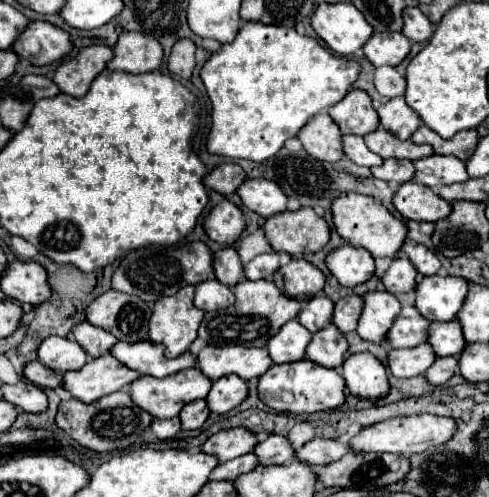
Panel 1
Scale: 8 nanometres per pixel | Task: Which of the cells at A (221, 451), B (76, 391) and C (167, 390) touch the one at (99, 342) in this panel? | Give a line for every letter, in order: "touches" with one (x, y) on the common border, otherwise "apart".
A: apart
B: touches (99, 355)
C: apart

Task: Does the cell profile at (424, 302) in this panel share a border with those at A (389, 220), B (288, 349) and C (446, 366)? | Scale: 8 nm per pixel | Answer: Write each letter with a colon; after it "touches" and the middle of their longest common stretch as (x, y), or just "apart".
A: apart
B: apart
C: apart

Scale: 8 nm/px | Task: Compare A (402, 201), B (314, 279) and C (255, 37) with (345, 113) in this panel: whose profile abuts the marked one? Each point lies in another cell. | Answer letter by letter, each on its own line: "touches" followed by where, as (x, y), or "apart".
A: apart
B: apart
C: touches (341, 99)

